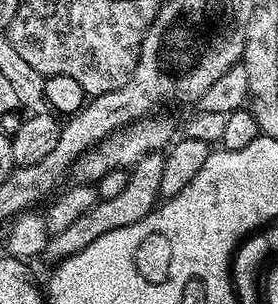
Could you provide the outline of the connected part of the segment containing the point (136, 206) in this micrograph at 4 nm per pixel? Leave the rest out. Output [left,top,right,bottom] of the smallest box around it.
[42,151,165,262]

